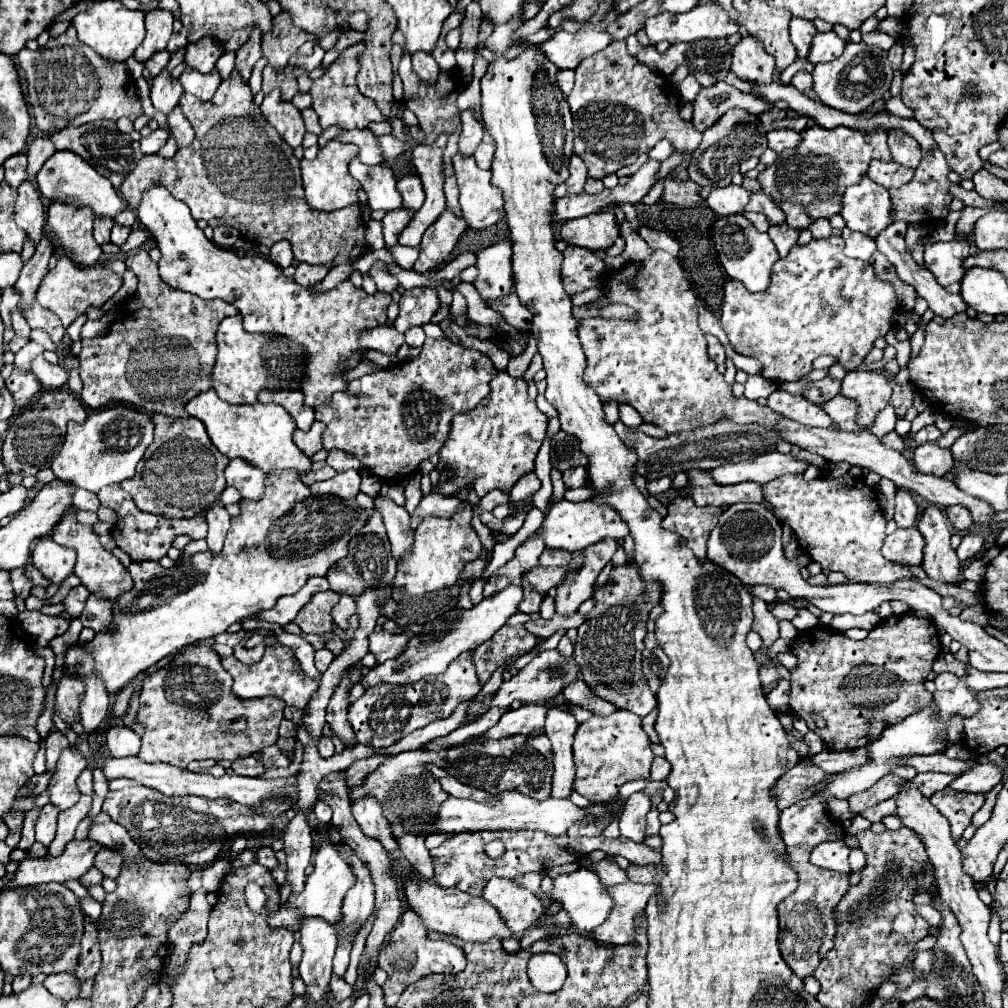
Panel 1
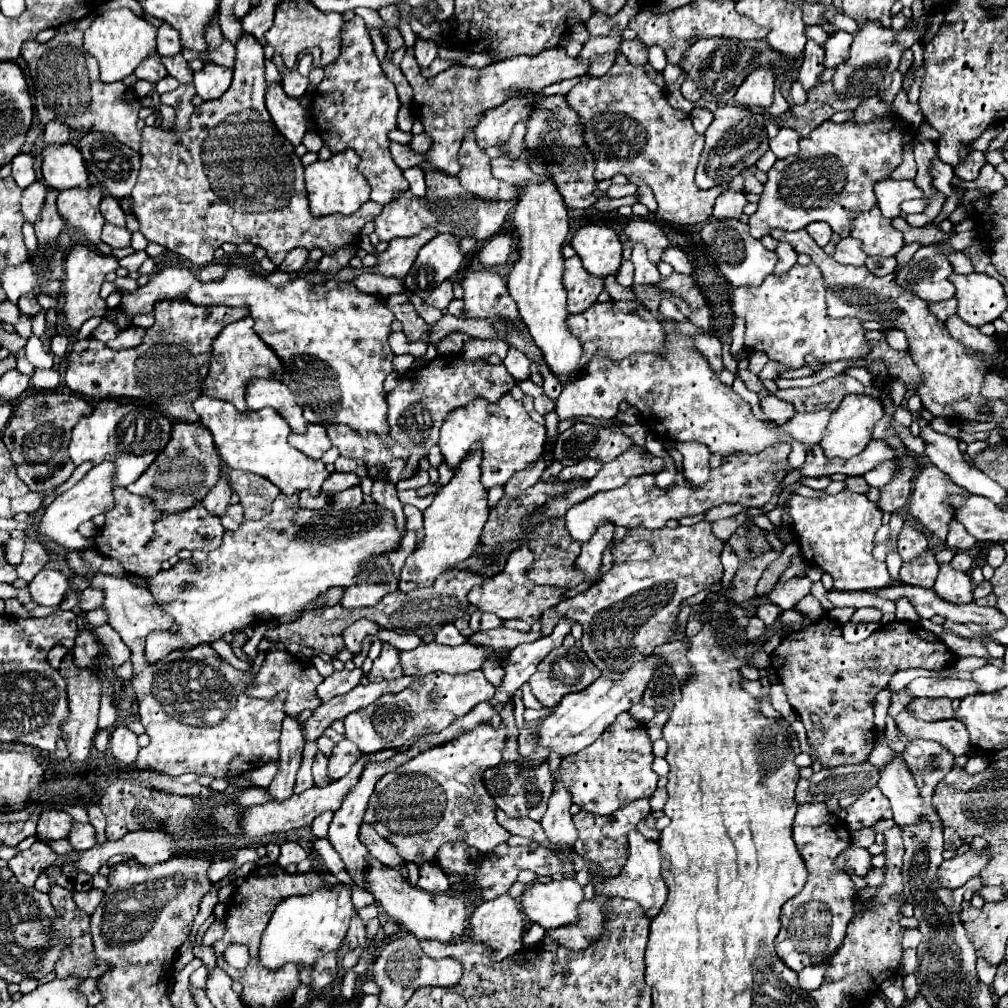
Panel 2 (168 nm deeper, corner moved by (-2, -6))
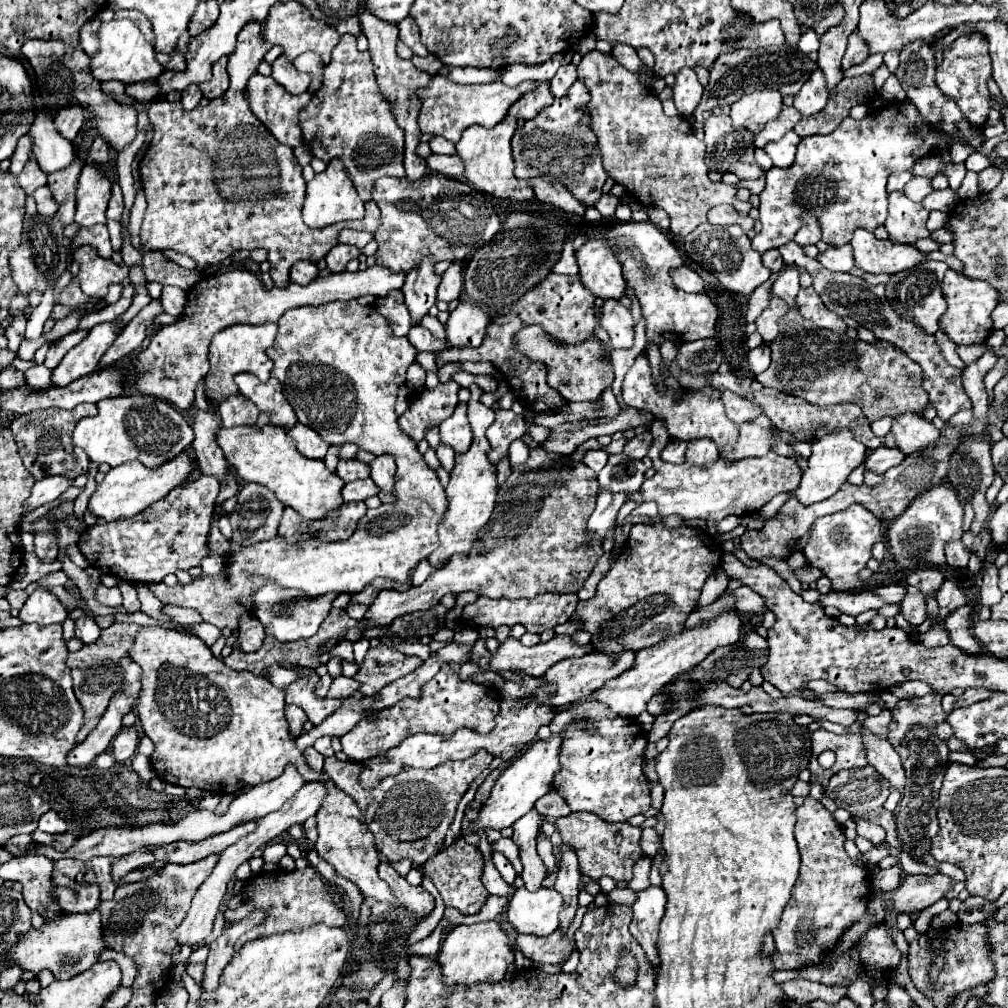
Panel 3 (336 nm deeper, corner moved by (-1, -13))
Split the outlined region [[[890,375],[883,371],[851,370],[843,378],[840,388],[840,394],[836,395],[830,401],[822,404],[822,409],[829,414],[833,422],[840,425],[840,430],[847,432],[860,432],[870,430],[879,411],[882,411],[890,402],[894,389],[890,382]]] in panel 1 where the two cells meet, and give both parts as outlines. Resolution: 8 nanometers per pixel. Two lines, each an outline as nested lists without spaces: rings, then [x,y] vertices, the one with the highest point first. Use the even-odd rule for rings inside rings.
[[[851,370],[843,378],[840,394],[853,398],[860,405],[860,426],[870,430],[879,411],[890,402],[894,389],[890,375],[883,371]]]
[[[839,394],[830,401],[824,402],[821,406],[833,422],[840,425],[840,430],[847,432],[863,431],[859,422],[860,405],[853,398]]]

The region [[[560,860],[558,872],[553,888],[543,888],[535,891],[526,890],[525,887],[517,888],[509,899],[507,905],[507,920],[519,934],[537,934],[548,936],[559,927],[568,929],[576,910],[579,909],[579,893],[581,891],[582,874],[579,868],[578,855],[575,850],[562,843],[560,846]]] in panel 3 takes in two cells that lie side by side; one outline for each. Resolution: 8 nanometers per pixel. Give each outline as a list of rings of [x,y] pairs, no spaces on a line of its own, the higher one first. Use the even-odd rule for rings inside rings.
[[[562,843],[560,846],[560,860],[558,860],[558,872],[554,882],[554,889],[563,896],[565,907],[559,915],[560,925],[563,929],[568,929],[576,910],[579,909],[579,893],[581,891],[582,874],[579,868],[578,855],[575,850]]]
[[[525,887],[517,888],[507,905],[507,920],[519,934],[548,936],[548,934],[553,934],[554,930],[559,928],[559,915],[564,907],[564,898],[554,887],[540,887],[535,891],[526,890]]]

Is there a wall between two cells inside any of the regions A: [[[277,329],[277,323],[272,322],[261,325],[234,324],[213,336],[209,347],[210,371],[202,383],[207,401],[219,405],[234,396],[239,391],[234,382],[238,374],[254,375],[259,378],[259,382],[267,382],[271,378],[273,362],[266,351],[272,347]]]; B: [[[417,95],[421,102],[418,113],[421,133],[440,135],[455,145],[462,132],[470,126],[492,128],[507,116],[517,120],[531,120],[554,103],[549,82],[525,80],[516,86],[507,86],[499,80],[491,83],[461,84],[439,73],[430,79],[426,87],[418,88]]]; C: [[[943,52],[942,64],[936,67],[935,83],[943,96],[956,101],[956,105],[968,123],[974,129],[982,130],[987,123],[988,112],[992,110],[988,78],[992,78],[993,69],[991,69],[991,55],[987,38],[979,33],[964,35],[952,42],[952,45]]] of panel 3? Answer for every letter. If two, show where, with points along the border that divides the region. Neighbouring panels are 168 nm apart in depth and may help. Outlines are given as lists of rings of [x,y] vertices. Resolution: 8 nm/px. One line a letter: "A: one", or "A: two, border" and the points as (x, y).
A: one
B: two, border (538, 82), (534, 90), (520, 97), (507, 110), (507, 115)
C: one

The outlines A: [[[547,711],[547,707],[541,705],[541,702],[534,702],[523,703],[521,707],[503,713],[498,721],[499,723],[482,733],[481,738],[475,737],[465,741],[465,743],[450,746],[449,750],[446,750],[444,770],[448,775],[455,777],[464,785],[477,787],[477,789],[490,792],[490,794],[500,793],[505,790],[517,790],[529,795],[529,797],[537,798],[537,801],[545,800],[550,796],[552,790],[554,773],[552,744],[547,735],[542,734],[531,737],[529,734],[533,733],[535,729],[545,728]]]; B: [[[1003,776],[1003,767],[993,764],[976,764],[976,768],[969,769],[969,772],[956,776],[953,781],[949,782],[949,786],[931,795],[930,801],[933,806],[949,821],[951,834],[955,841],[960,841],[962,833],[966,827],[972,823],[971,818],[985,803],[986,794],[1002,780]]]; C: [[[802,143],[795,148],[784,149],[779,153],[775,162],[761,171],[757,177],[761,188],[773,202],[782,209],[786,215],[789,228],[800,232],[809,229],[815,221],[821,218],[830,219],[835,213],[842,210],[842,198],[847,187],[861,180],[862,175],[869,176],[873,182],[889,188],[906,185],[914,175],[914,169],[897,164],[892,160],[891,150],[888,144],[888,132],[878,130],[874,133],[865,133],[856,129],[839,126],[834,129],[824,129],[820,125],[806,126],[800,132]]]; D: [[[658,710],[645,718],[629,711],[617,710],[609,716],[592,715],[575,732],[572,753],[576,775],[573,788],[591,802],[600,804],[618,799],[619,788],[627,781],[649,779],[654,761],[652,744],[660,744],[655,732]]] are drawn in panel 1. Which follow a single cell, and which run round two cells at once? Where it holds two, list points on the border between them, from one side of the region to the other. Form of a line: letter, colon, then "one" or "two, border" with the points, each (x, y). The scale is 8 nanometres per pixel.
A: two, border (528, 735), (524, 733), (511, 733), (498, 739), (481, 738)
B: two, border (948, 786), (959, 791), (985, 795)
C: two, border (892, 160), (874, 158), (867, 167), (867, 173)
D: two, border (642, 718), (642, 730), (652, 743)

